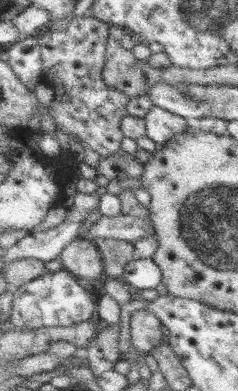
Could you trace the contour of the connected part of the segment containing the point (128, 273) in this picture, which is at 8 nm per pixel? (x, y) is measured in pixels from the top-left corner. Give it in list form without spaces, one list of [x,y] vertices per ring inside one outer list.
[[[135,258],[125,268],[120,277],[131,287],[142,289],[157,289],[163,283],[164,273],[153,258]]]

